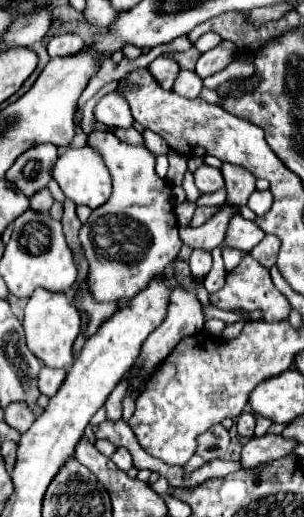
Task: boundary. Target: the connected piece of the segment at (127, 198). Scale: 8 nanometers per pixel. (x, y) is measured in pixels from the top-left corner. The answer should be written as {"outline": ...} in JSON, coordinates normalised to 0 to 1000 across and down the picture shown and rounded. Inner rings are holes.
{"outline":[[[313,253],[286,261],[286,280],[313,284],[313,292],[339,304],[339,315],[365,335],[372,373],[352,393],[299,412],[299,420],[260,447],[260,462],[293,505],[299,567],[326,582],[391,582],[405,574],[438,574],[470,555],[484,555],[497,536],[530,528],[576,501],[602,470],[589,462],[582,424],[563,393],[563,358],[549,358],[549,350],[510,335],[510,300],[470,280],[444,284],[391,273],[365,253]]]}

